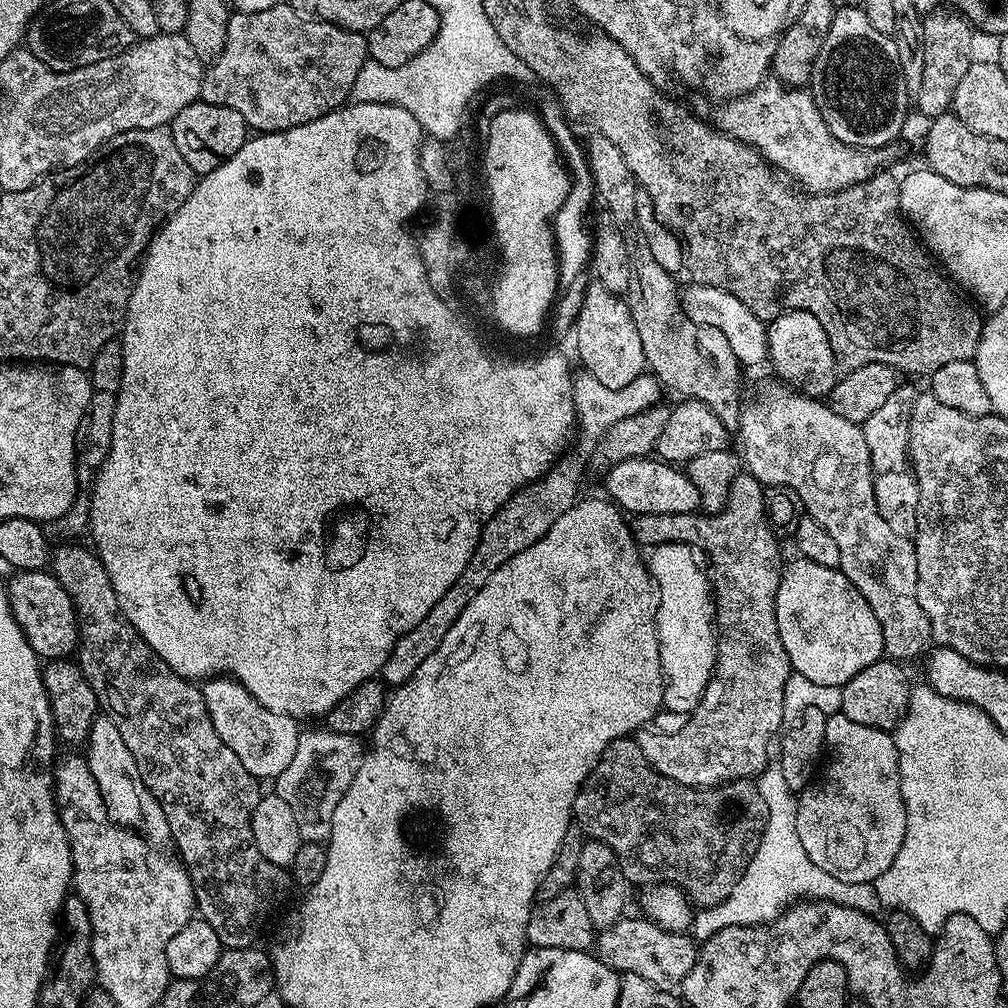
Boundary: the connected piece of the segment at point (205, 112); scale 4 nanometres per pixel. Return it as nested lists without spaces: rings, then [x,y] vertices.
[[[202,99],[186,106],[173,118],[170,127],[174,146],[178,146],[182,158],[186,158],[188,165],[197,174],[212,172],[222,166],[222,162],[234,158],[234,154],[238,154],[238,150],[242,150],[244,143],[250,139],[248,123],[242,114],[238,114],[238,110],[230,110],[230,106],[214,106]]]

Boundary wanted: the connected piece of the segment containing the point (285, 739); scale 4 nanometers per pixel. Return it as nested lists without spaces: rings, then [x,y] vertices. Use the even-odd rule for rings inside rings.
[[[231,676],[205,679],[202,691],[210,722],[218,738],[222,738],[222,742],[226,742],[226,746],[238,754],[238,762],[242,762],[252,776],[275,778],[286,770],[286,766],[290,766],[290,758],[294,758],[294,750],[298,750],[298,738],[302,731],[301,725],[296,725],[299,724],[297,717],[266,710],[266,706],[262,706],[262,702],[258,702],[258,698],[254,698],[246,686]]]

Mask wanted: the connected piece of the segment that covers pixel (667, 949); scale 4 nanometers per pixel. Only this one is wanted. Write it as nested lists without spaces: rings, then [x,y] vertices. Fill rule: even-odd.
[[[622,918],[614,922],[595,937],[595,955],[618,974],[625,972],[639,974],[642,978],[646,978],[646,982],[654,982],[654,986],[659,988],[679,989],[696,961],[697,941],[683,932],[671,932],[659,928],[647,918],[628,919]]]

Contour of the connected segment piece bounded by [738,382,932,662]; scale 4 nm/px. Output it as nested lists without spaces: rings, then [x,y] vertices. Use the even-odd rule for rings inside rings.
[[[776,382],[772,396],[756,396],[749,404],[747,401],[743,405],[739,432],[742,464],[750,475],[761,485],[777,484],[794,490],[804,504],[805,513],[822,522],[822,526],[826,526],[826,531],[834,537],[834,542],[838,542],[839,569],[846,578],[850,578],[862,598],[870,602],[870,610],[874,610],[874,618],[878,618],[882,626],[885,653],[897,662],[912,660],[920,651],[923,653],[932,640],[932,631],[926,610],[918,606],[916,546],[909,537],[898,534],[898,530],[894,530],[878,510],[878,502],[874,498],[870,446],[866,446],[863,427],[834,414],[823,399],[802,396],[787,384]]]

